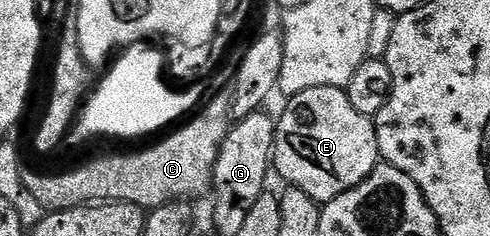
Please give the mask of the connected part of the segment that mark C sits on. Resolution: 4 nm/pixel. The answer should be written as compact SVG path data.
M229 92L216 94L210 102L205 102L206 110L199 117L191 116L178 127L183 129L175 128L171 137L164 138L151 149L142 149L139 153L122 153L119 157L98 157L59 177L27 172L26 189L32 191L32 195L36 195L36 199L40 199L48 211L116 201L127 201L144 211L151 211L171 202L188 199L184 197L198 197L205 189L207 192L211 188L218 149L230 132L230 99Z

